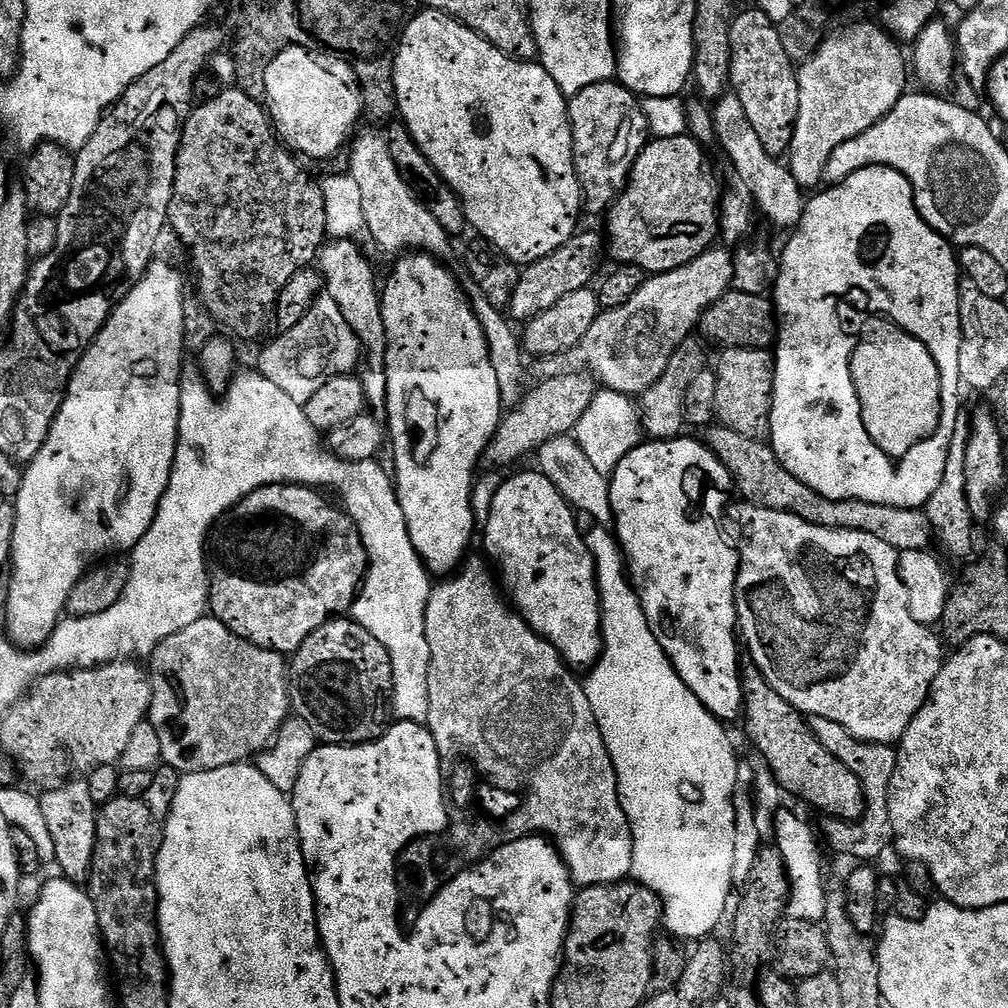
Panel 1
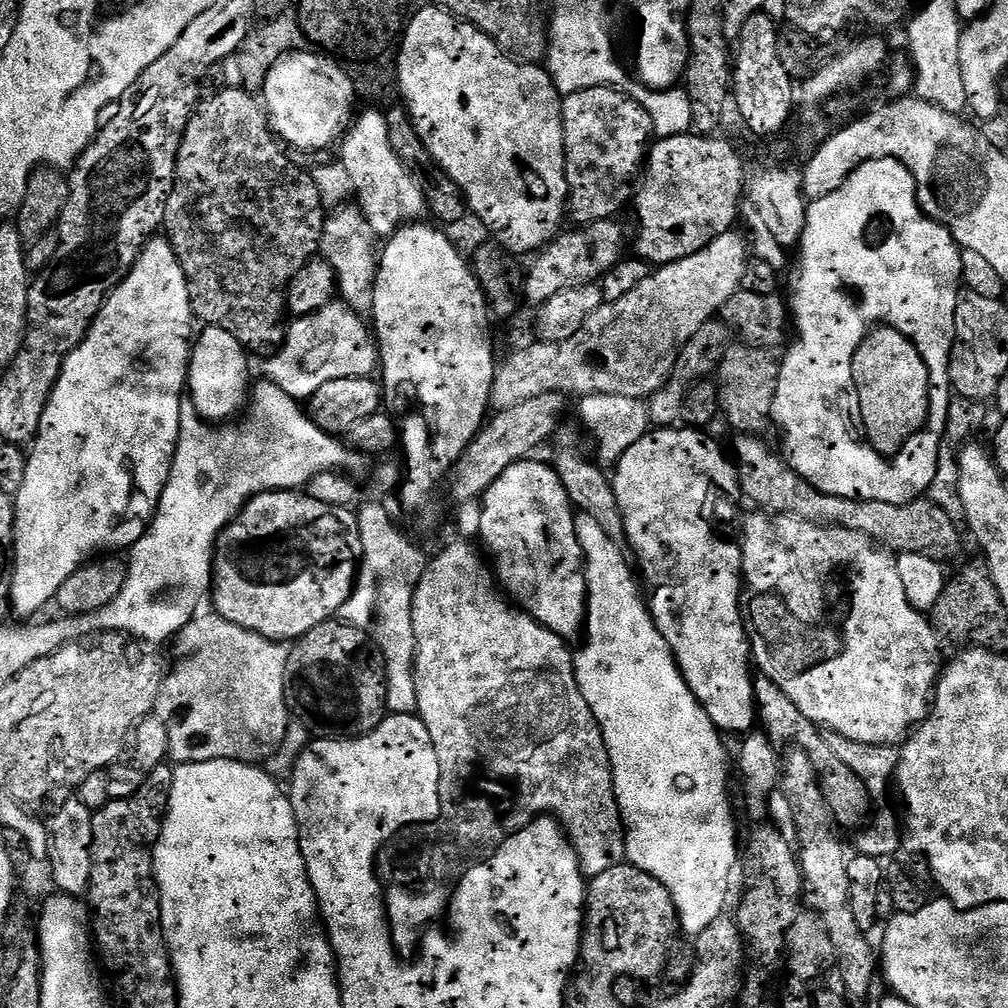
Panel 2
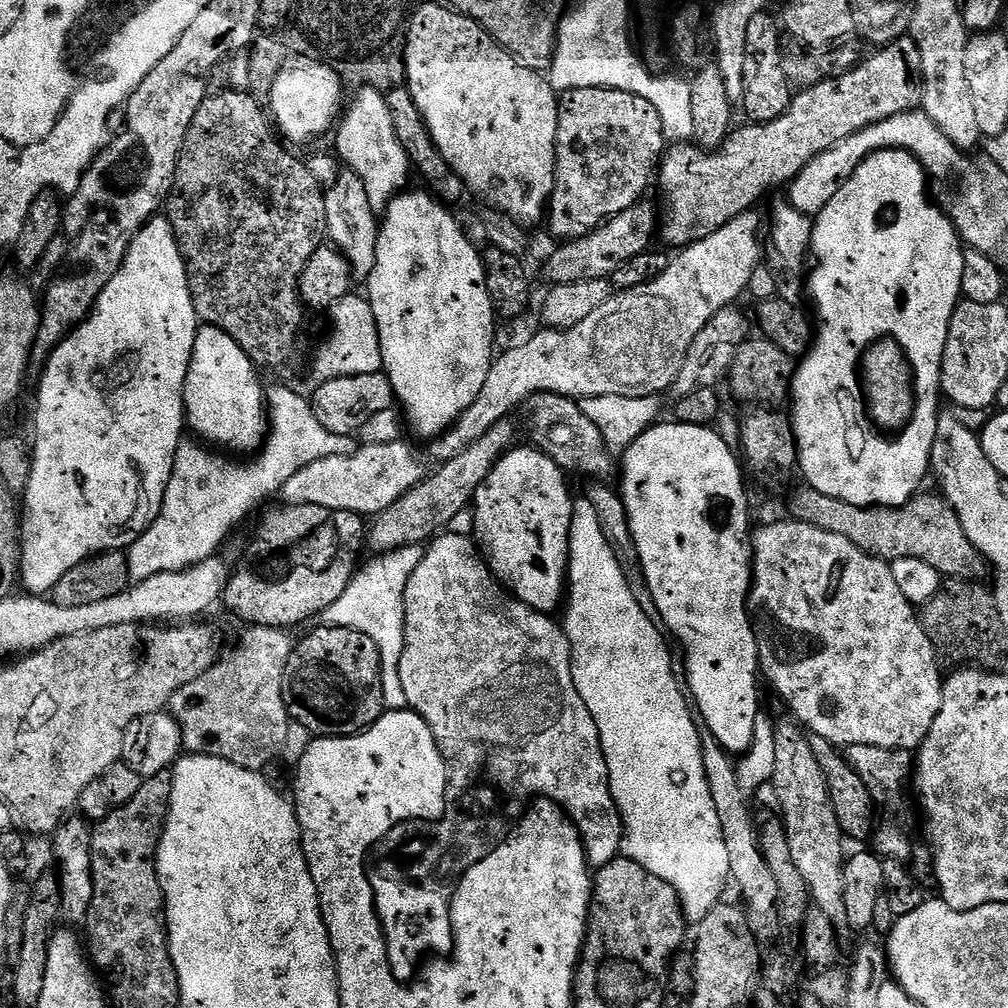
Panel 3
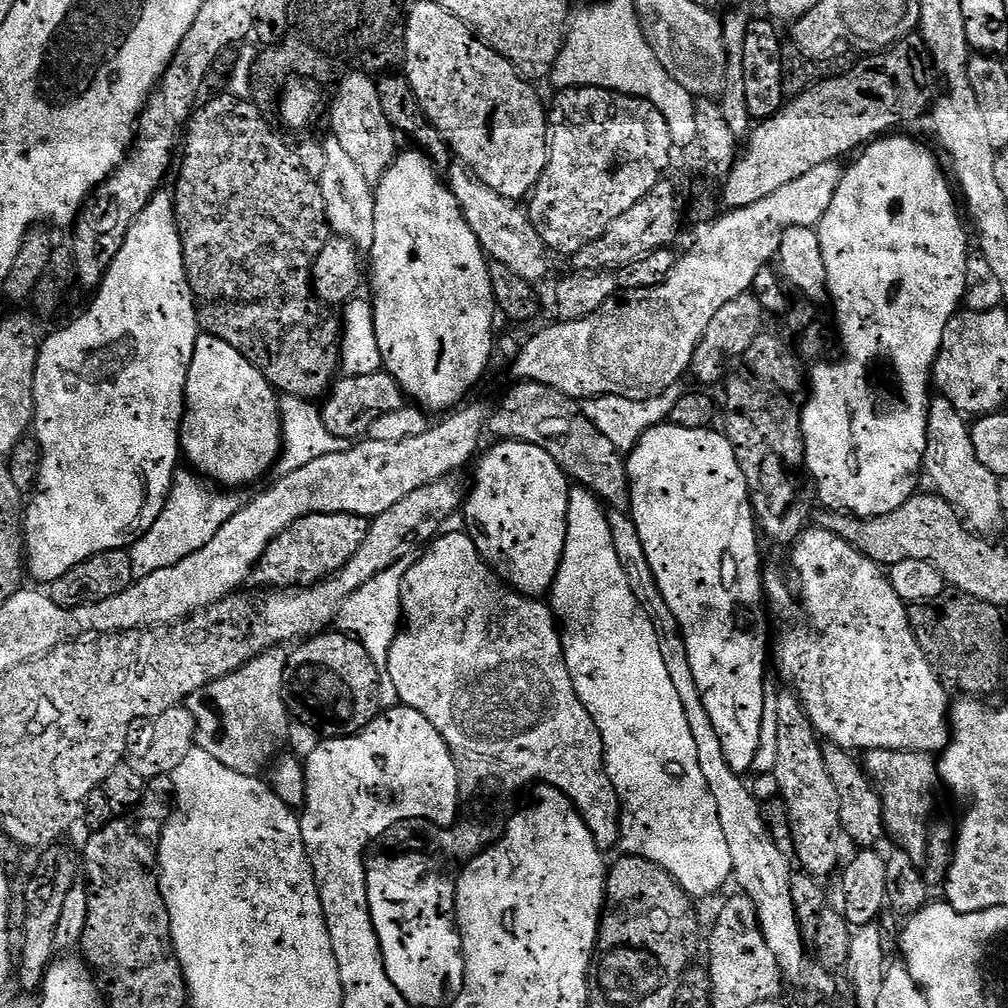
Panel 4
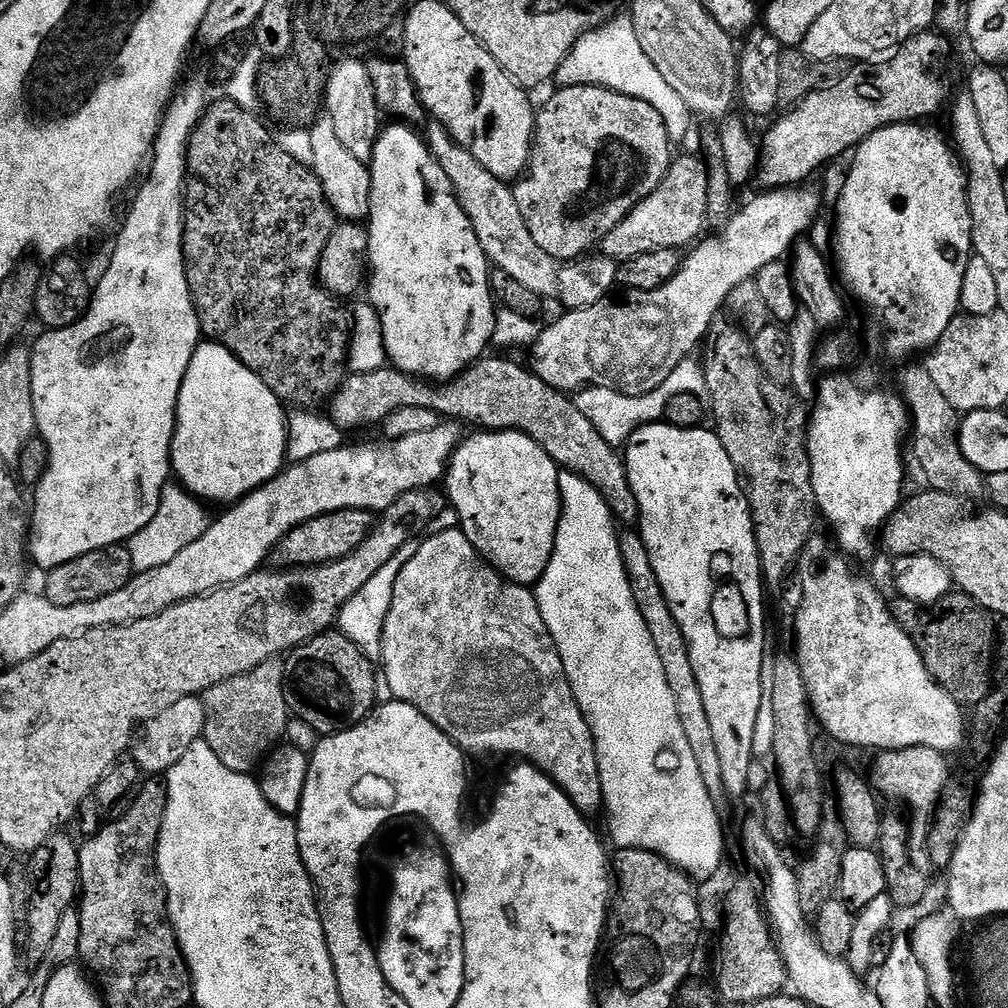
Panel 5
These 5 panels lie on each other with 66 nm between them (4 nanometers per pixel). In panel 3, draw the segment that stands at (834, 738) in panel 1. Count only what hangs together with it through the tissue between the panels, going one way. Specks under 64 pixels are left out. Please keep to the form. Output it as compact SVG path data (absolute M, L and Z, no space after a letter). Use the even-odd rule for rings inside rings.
M850 746L846 749L850 766L866 782L873 804L881 809L889 808L896 816L881 815L874 832L875 851L884 860L911 861L912 849L912 808L908 805L910 781L914 776L914 756L907 748L883 748L882 746ZM884 807L884 808L883 808ZM884 816L884 817L883 817Z

